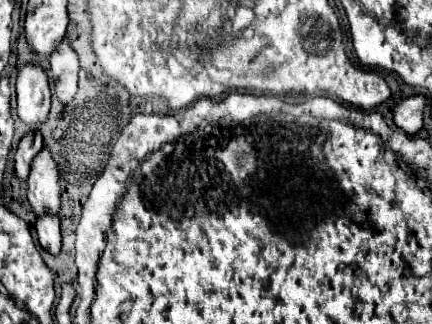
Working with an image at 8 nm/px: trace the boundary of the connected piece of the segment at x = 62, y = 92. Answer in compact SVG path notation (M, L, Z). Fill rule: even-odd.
M68 37L56 45L50 59L50 71L56 81L56 95L62 103L70 103L78 85L78 55L72 49Z

